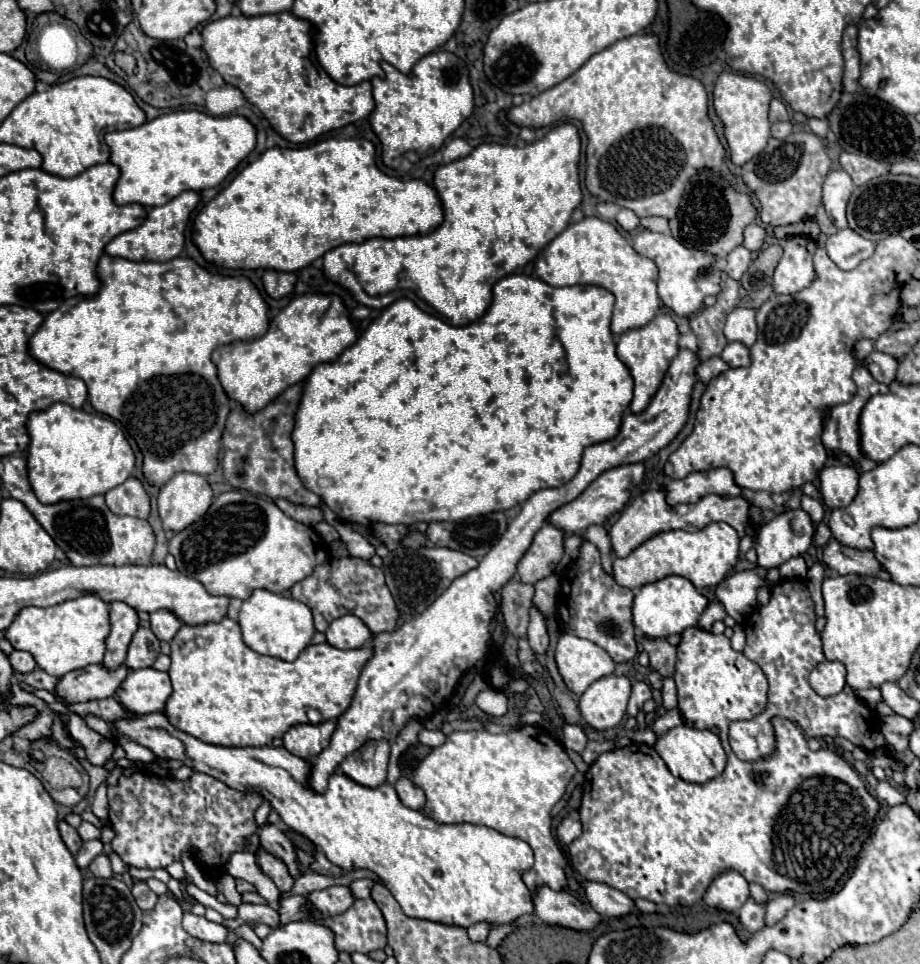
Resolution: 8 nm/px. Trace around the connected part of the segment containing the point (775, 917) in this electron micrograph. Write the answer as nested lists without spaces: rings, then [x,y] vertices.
[[[770,894],[768,906],[766,906],[766,926],[774,926],[784,914],[794,906],[794,898],[790,894]]]

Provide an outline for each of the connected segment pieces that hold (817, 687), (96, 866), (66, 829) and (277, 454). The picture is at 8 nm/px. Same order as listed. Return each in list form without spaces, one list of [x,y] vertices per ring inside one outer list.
[[[824,660],[820,662],[812,674],[810,674],[810,686],[818,696],[834,696],[838,694],[846,684],[846,668],[840,662]]]
[[[100,854],[94,858],[94,862],[90,864],[90,872],[96,876],[96,878],[112,878],[112,864],[108,860],[106,854]]]
[[[58,822],[58,828],[60,828],[60,834],[62,834],[62,840],[64,840],[64,844],[68,846],[68,850],[76,856],[78,854],[78,850],[80,850],[80,846],[82,846],[82,838],[78,836],[78,832],[76,832],[76,828],[72,828],[68,822]]]
[[[294,384],[284,390],[276,400],[272,400],[264,410],[256,414],[246,414],[240,406],[234,406],[226,428],[222,434],[222,470],[224,478],[240,490],[248,490],[254,494],[264,494],[272,500],[284,498],[292,504],[302,506],[318,506],[320,498],[306,490],[294,470],[294,446],[292,446],[292,428],[294,428],[294,414],[300,402],[302,384]]]

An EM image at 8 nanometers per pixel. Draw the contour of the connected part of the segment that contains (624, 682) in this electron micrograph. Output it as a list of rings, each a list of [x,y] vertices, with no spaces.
[[[604,676],[592,682],[578,700],[582,718],[596,730],[608,730],[620,724],[630,698],[630,680],[626,676]]]

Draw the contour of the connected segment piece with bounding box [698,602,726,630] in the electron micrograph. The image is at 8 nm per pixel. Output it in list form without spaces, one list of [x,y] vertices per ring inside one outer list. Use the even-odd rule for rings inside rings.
[[[710,602],[708,608],[704,610],[704,614],[702,614],[698,626],[704,628],[704,630],[710,630],[710,628],[712,628],[712,622],[716,622],[716,620],[724,620],[724,616],[726,616],[726,612],[724,612],[722,604],[720,604],[720,602]]]

